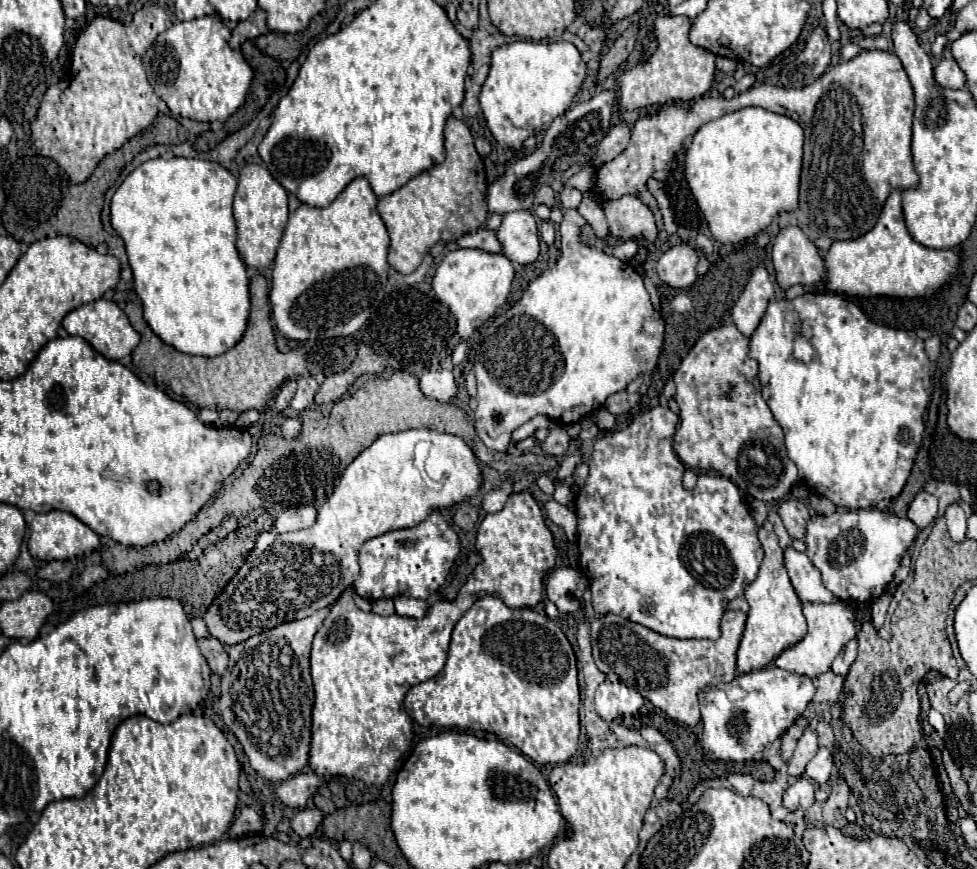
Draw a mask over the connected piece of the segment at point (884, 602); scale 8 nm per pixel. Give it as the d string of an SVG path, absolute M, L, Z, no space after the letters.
M884 592L884 594L872 604L872 624L874 624L876 630L880 630L880 626L884 624L884 618L886 618L890 600L892 600L892 594L890 594L890 592Z

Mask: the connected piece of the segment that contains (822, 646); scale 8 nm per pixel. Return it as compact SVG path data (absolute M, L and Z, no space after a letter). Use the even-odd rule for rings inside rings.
M802 602L802 612L808 620L806 636L798 644L782 650L776 656L774 666L782 668L782 670L788 670L788 672L794 672L794 674L804 674L804 676L816 678L818 674L824 674L824 672L830 670L830 664L836 658L836 654L844 648L844 644L848 640L852 640L856 636L856 630L854 630L856 618L854 618L854 612L844 602L834 602L834 604Z

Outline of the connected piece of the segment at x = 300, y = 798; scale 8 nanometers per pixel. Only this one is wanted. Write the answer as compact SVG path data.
M296 774L288 780L284 780L278 788L276 788L276 794L278 798L290 806L290 808L296 808L296 810L302 810L306 808L308 804L308 798L312 798L326 782L322 778L318 778L316 774Z

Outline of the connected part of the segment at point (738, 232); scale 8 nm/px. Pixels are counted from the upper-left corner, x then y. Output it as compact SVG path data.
M744 108L704 124L686 150L684 176L716 242L740 242L768 228L782 210L796 210L802 128L764 108Z

